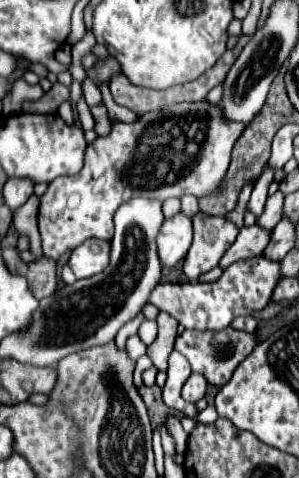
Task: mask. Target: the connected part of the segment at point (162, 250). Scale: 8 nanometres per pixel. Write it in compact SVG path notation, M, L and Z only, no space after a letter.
M177 213L165 219L161 233L157 237L161 263L167 267L173 267L177 261L181 261L187 255L187 249L191 247L191 239L193 239L191 217Z

